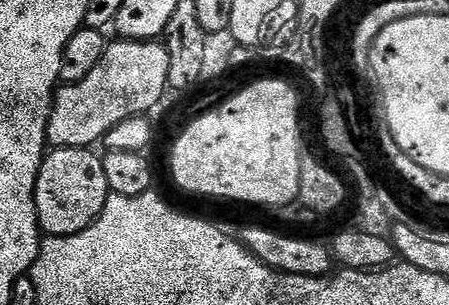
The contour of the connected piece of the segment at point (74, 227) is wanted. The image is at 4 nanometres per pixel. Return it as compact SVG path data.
M51 148L44 155L43 165L35 183L35 205L39 227L47 236L72 236L85 230L105 210L105 202L112 190L105 176L103 156L91 148Z

